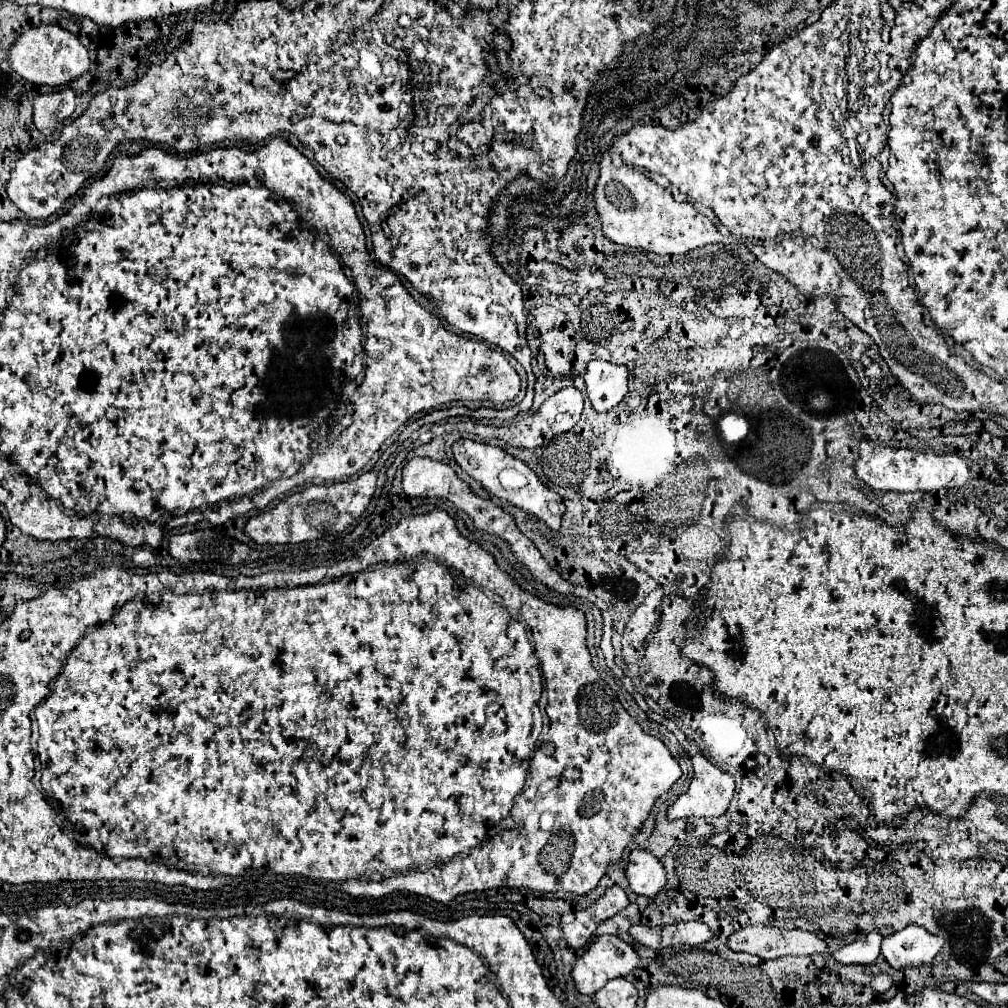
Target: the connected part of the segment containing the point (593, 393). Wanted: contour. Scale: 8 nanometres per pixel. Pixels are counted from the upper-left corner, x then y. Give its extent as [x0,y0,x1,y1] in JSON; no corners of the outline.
[585,361,627,413]

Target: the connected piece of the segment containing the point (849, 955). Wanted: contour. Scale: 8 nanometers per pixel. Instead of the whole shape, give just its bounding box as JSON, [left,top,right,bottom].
[831,933,883,965]

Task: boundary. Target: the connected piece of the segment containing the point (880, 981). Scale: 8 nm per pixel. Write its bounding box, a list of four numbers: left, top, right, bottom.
[871,973,893,993]

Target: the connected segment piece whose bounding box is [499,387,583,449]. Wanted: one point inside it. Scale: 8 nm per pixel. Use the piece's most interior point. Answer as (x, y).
(559, 413)

